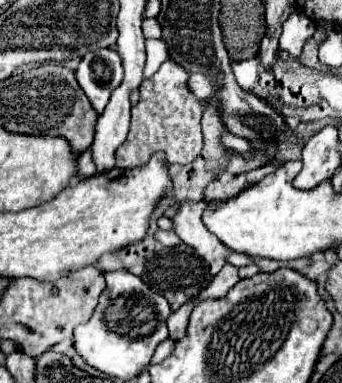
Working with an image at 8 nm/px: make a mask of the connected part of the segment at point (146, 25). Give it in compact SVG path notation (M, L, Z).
M151 17L151 19L143 21L143 35L155 37L155 39L161 37L161 25L157 25L157 17Z

